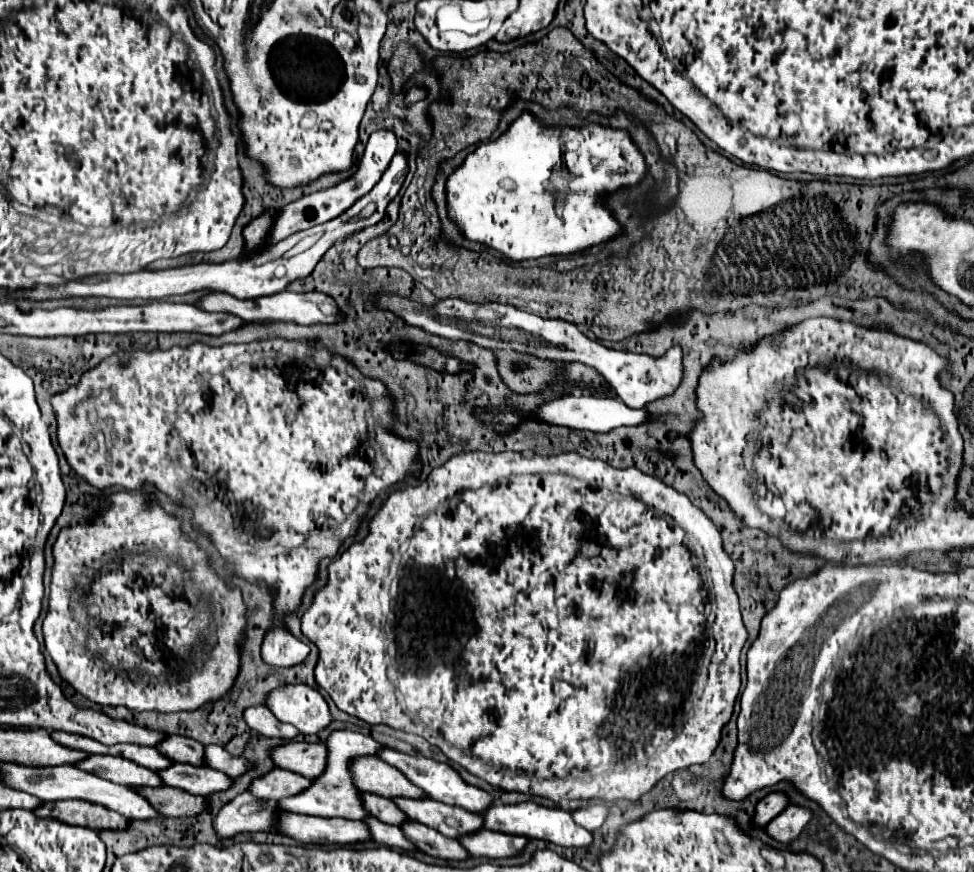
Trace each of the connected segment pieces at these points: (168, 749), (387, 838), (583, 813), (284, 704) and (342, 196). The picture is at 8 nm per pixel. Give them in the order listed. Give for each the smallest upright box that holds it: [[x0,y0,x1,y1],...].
[[157,736,205,766],[365,816,417,852],[571,804,609,832],[267,684,333,734],[267,130,397,244]]

